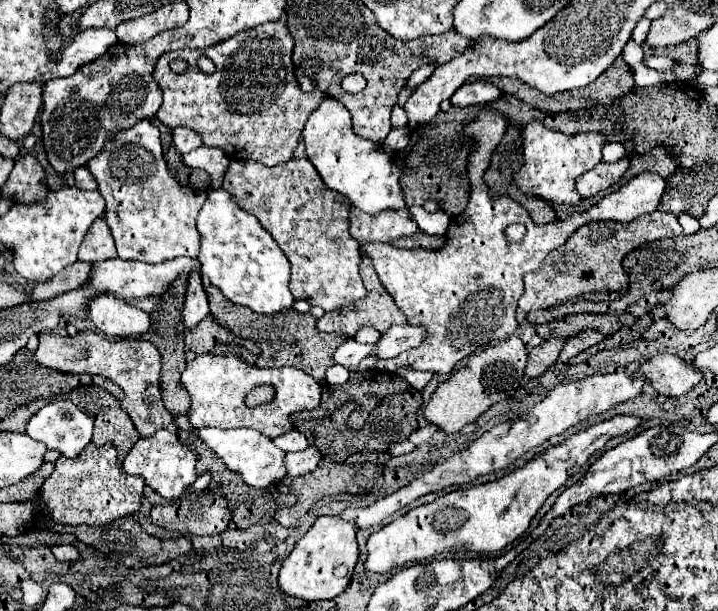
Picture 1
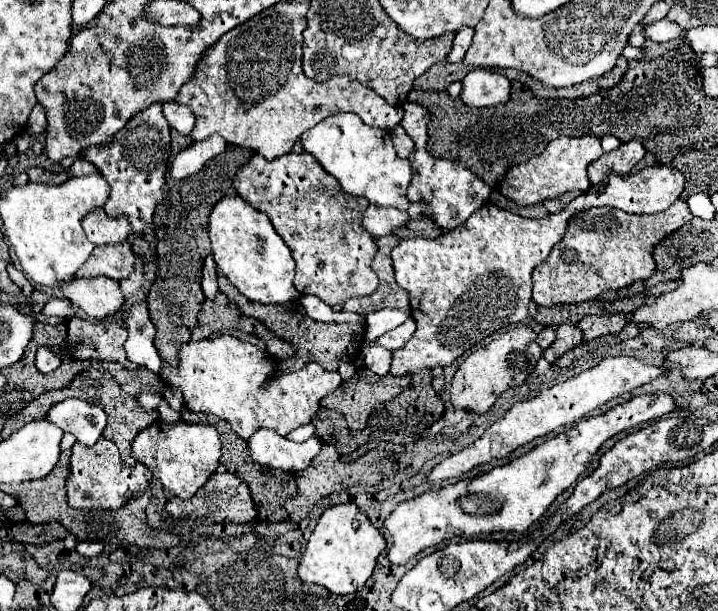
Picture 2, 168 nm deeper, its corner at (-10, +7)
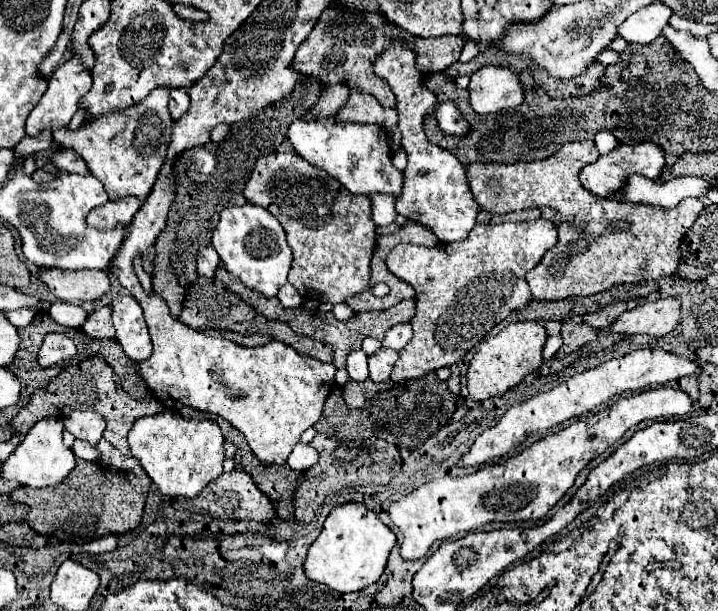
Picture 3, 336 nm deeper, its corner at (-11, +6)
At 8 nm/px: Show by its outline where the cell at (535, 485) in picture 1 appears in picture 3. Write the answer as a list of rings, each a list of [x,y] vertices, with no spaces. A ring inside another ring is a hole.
[[[657,388],[657,390],[647,390],[641,394],[633,394],[629,398],[621,398],[615,404],[611,404],[609,408],[591,414],[571,426],[567,426],[565,430],[545,436],[543,440],[535,442],[531,448],[523,450],[521,454],[505,460],[503,464],[497,466],[485,466],[469,476],[461,476],[461,478],[437,478],[431,480],[423,486],[419,486],[417,490],[413,490],[411,494],[407,494],[405,498],[393,502],[389,506],[389,516],[391,522],[401,530],[403,534],[403,544],[399,548],[401,558],[405,560],[417,560],[423,558],[429,548],[439,542],[439,540],[447,540],[459,532],[471,532],[477,530],[489,522],[529,522],[529,520],[541,520],[563,496],[565,492],[573,486],[577,474],[599,454],[603,454],[615,440],[619,440],[629,428],[637,426],[643,420],[657,420],[657,418],[669,418],[669,416],[681,416],[693,410],[693,402],[691,398],[675,388]]]

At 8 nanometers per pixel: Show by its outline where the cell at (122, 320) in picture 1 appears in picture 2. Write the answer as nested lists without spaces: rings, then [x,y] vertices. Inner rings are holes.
[[[72,277],[62,283],[62,293],[88,317],[104,319],[122,309],[124,295],[118,281],[110,277]]]

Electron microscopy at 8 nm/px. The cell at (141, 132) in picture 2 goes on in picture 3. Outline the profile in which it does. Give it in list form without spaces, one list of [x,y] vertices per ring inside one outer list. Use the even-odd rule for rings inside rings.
[[[155,88],[143,102],[125,112],[107,114],[73,132],[67,128],[55,130],[53,138],[59,146],[77,152],[87,162],[89,172],[103,182],[111,202],[125,196],[135,196],[139,202],[145,202],[167,160],[167,146],[171,142],[173,120],[167,110],[167,98],[167,88]]]

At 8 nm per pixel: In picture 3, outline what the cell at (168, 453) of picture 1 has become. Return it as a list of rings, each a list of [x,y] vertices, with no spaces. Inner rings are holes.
[[[165,410],[139,418],[127,440],[131,454],[165,496],[193,498],[223,472],[223,434],[213,420],[185,420],[177,412]]]

